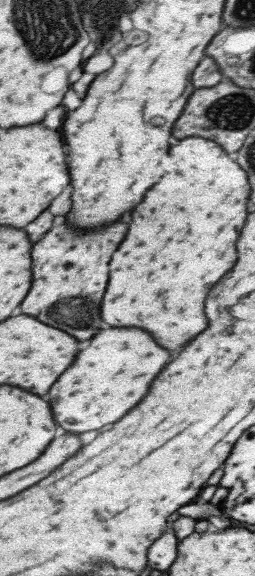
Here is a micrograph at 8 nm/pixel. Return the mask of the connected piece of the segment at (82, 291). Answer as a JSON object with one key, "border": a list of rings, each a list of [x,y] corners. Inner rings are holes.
{"border":[[[56,217],[56,225],[32,245],[32,285],[18,307],[20,313],[34,315],[40,323],[48,323],[50,327],[72,335],[76,341],[86,341],[98,329],[106,329],[106,325],[98,319],[98,305],[108,279],[108,261],[124,233],[126,225],[122,221],[92,233],[78,233],[78,229],[72,231],[60,217]],[[74,299],[84,299],[86,303],[74,303]]]}

